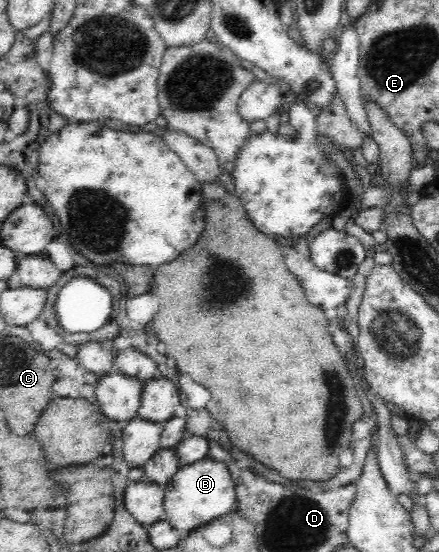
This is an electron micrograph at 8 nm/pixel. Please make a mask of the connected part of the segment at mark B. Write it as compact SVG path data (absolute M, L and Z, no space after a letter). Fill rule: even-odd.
M209 456L182 466L164 488L164 517L176 530L192 532L222 515L229 514L236 505L235 485L227 466Z

